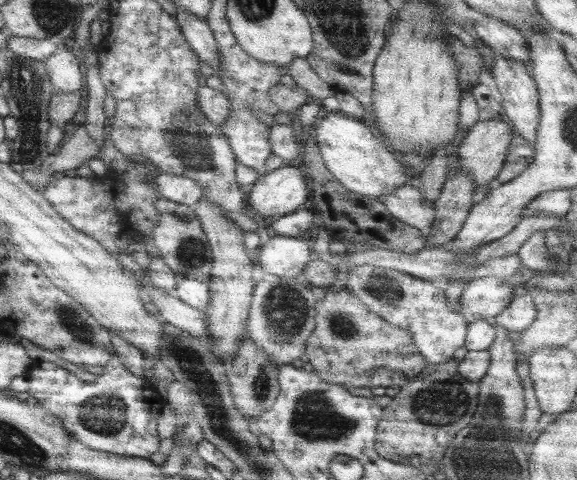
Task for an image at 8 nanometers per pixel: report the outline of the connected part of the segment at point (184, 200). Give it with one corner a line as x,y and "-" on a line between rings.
162,172
155,178
155,188
162,198
189,208
193,208
203,194
195,180

